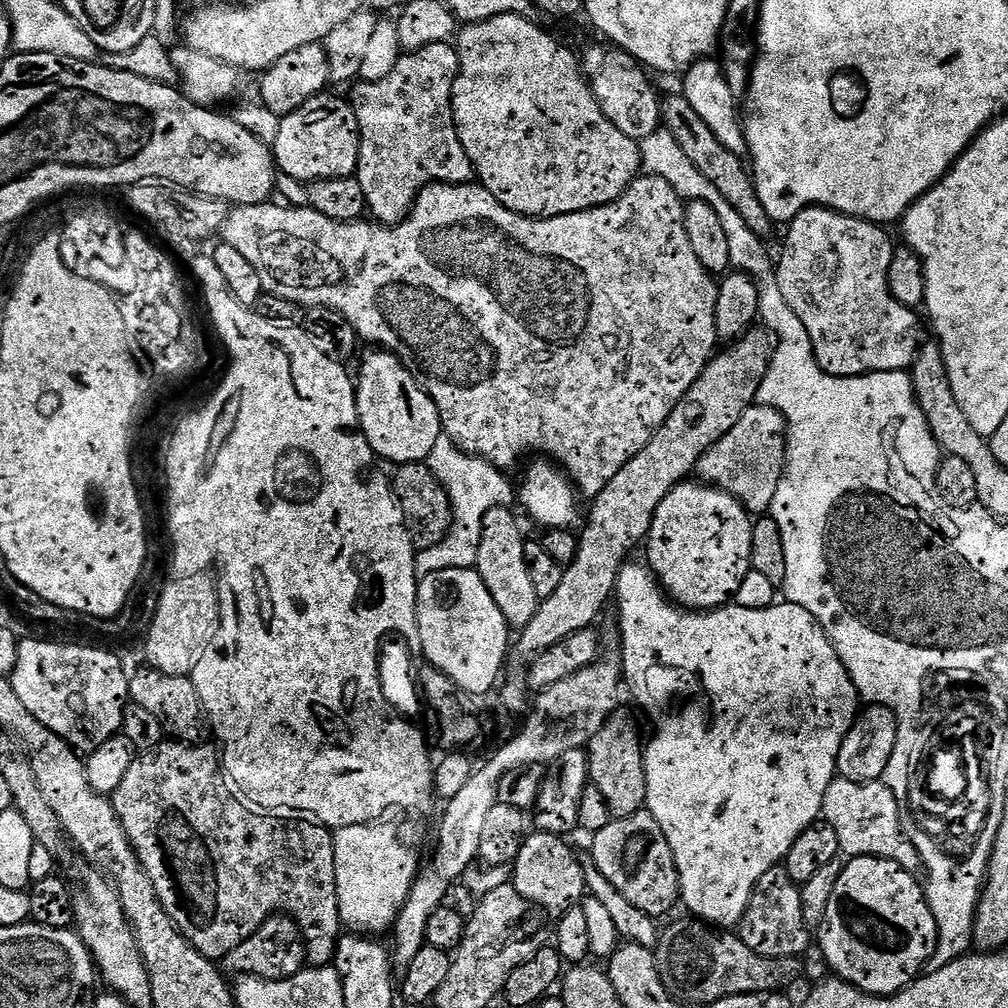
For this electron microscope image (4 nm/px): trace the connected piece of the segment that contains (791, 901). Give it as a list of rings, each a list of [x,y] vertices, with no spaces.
[[[777,866],[766,870],[754,886],[746,914],[742,914],[738,925],[738,935],[754,954],[759,956],[795,956],[803,957],[808,947],[813,947],[814,936],[802,914],[801,885],[790,878],[787,867]]]

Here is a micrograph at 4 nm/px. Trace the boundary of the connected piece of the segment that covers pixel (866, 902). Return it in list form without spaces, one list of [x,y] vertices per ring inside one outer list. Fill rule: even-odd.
[[[854,856],[845,863],[838,886],[834,886],[834,895],[826,905],[826,918],[818,929],[818,948],[820,944],[825,962],[839,979],[872,996],[893,996],[927,969],[928,959],[936,949],[938,926],[934,914],[930,914],[921,881],[916,879],[898,862],[886,858]]]

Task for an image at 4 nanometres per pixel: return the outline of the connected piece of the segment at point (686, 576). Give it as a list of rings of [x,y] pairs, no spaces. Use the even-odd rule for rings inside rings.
[[[703,482],[692,483],[680,484],[662,498],[648,531],[646,564],[679,607],[722,608],[735,597],[742,578],[752,571],[754,520],[729,492]]]

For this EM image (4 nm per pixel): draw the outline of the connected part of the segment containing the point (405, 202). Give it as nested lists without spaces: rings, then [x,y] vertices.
[[[445,42],[401,55],[386,78],[378,82],[365,80],[355,85],[357,88],[350,95],[360,127],[360,157],[355,177],[362,186],[362,194],[366,194],[368,212],[373,221],[389,226],[401,224],[412,211],[420,191],[428,184],[467,184],[473,179],[472,163],[466,150],[462,150],[452,117],[452,91],[459,72],[459,51]]]

